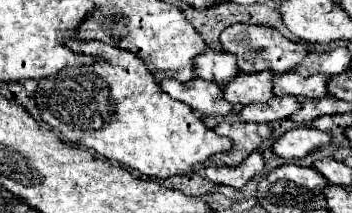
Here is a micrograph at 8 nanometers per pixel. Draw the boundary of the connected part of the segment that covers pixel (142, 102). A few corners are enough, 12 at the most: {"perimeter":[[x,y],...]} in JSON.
{"perimeter":[[65,40],[91,66],[41,78],[41,120],[155,178],[233,146],[141,58]]}

